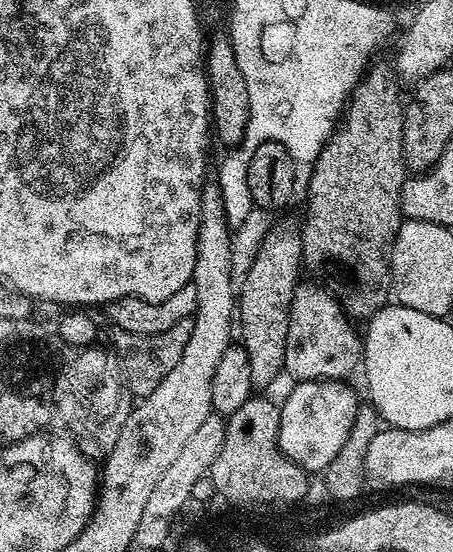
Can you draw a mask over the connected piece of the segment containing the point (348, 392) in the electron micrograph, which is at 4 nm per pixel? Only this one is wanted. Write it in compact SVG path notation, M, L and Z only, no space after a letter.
M346 380L341 381L301 381L295 390L281 401L279 410L279 446L281 451L293 463L308 471L324 471L337 458L337 453L344 446L350 428L354 425L354 417L361 406L361 400L353 390L347 386Z

